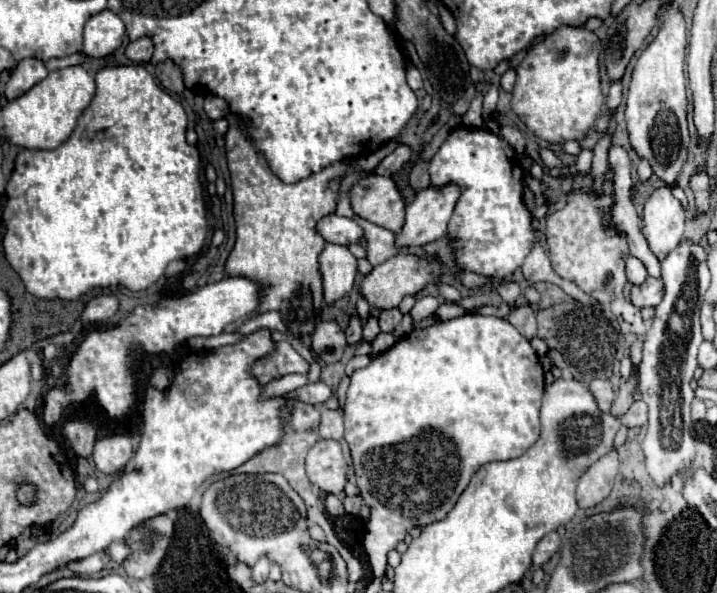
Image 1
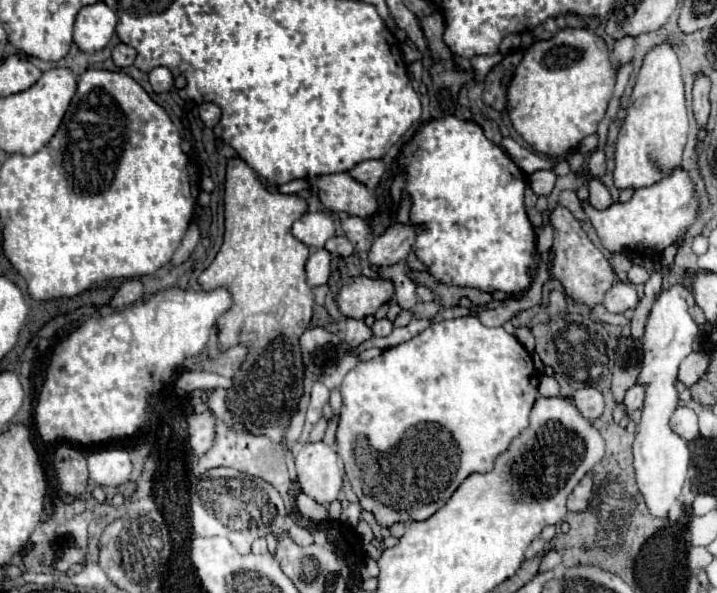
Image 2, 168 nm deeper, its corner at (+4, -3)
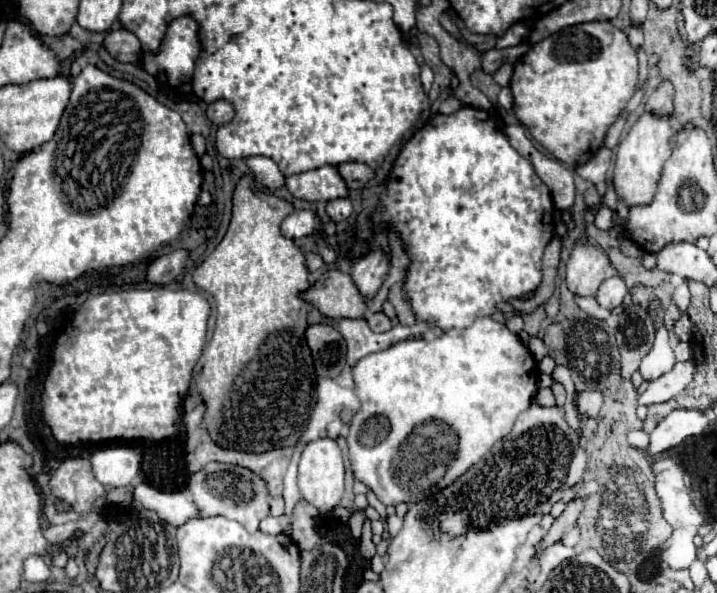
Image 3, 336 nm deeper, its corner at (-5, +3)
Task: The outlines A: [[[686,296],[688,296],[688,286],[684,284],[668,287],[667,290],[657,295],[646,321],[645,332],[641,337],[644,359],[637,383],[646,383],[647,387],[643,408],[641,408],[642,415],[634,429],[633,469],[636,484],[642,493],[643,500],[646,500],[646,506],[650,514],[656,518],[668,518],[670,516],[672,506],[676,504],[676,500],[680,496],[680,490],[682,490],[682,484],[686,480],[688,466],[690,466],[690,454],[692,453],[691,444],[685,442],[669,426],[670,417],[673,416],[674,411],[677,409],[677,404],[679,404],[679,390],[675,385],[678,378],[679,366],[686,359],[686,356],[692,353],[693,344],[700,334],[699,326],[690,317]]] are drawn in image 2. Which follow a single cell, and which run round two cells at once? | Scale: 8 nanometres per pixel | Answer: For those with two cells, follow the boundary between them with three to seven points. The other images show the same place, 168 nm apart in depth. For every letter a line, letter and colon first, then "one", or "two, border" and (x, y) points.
A: one

